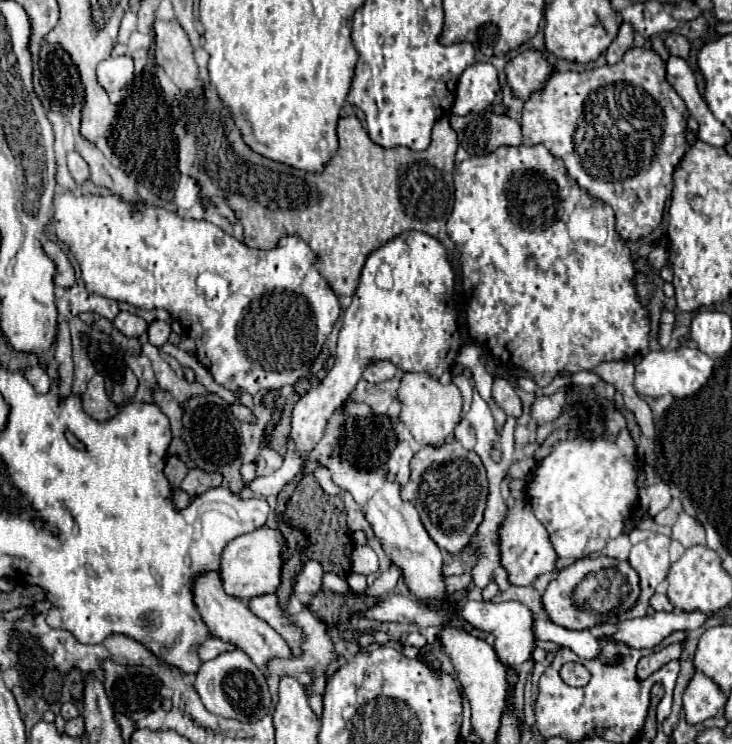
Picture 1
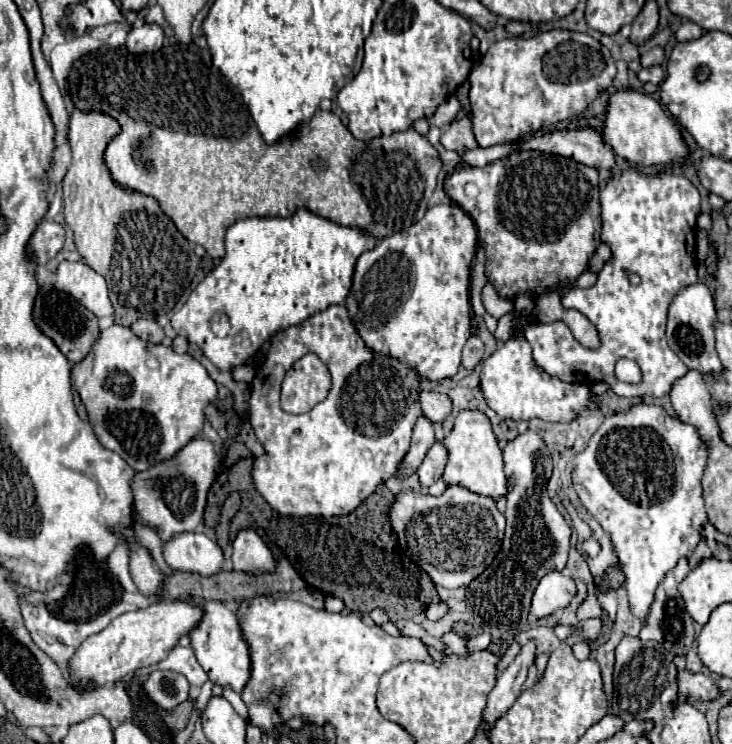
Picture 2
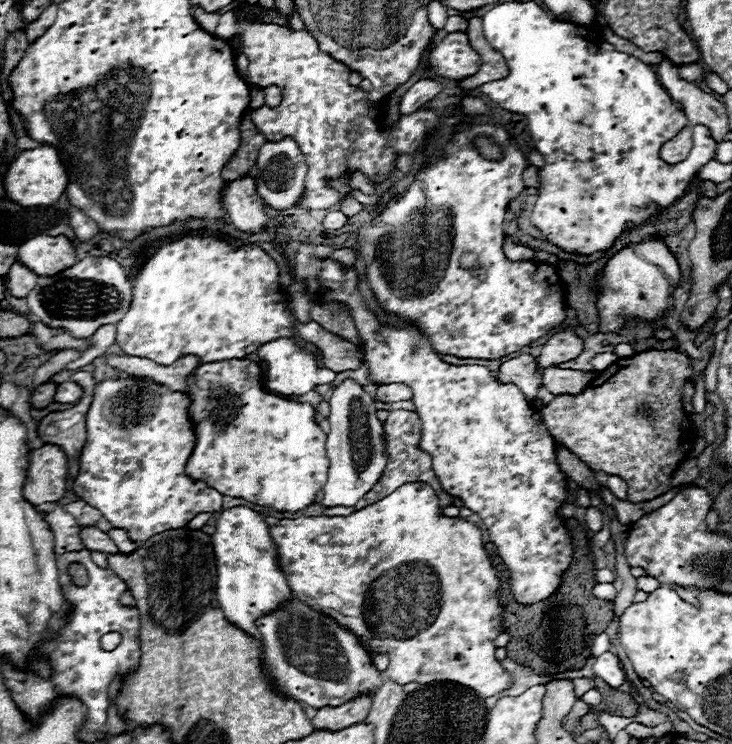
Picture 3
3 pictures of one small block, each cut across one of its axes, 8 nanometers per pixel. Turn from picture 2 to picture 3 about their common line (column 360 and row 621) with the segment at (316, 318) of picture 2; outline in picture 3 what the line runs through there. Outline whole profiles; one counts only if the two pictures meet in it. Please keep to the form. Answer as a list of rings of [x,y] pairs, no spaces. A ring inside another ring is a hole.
[[[424,482],[400,486],[390,496],[386,496],[380,502],[370,504],[364,510],[358,510],[350,516],[302,516],[296,520],[280,520],[276,526],[270,528],[270,536],[278,550],[278,566],[282,568],[292,594],[296,598],[302,598],[302,602],[308,602],[310,606],[314,606],[314,610],[338,620],[344,628],[348,628],[358,638],[358,642],[364,648],[368,648],[368,652],[388,654],[390,666],[386,668],[386,676],[390,680],[400,680],[402,686],[408,682],[428,684],[434,680],[450,680],[450,682],[458,682],[462,686],[470,686],[484,698],[494,696],[512,684],[512,676],[502,668],[502,664],[494,656],[494,652],[496,652],[494,638],[498,634],[502,634],[502,606],[500,606],[500,584],[502,582],[496,576],[498,572],[492,568],[490,558],[482,546],[482,532],[474,524],[466,522],[464,518],[440,516],[438,514],[438,496]]]

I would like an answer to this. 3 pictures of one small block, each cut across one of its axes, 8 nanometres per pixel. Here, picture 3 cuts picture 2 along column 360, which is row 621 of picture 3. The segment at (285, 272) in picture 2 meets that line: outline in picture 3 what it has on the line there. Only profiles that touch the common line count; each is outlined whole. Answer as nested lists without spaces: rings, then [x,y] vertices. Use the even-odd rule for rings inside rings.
[[[248,506],[222,508],[214,528],[216,532],[212,534],[212,546],[218,566],[216,598],[220,608],[228,622],[236,624],[246,634],[260,638],[258,628],[254,626],[256,618],[276,610],[282,602],[292,598],[286,576],[276,566],[276,546],[270,538],[270,528],[264,520],[264,514]]]

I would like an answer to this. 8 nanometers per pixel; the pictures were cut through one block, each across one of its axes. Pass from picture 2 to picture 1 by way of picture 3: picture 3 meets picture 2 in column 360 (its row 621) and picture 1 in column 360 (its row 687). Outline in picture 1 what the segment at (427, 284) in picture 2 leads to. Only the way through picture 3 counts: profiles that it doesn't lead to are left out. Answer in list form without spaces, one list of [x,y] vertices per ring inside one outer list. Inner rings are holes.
[[[416,230],[404,232],[368,256],[352,304],[342,314],[334,366],[318,386],[312,386],[296,402],[292,412],[290,436],[302,458],[306,458],[306,452],[318,444],[328,418],[348,400],[368,364],[388,360],[402,372],[426,372],[436,380],[452,368],[462,346],[460,334],[456,332],[456,310],[448,310],[452,290],[454,272],[446,260],[446,250],[430,234]],[[382,264],[388,264],[392,272],[388,288],[376,284],[376,274]]]

